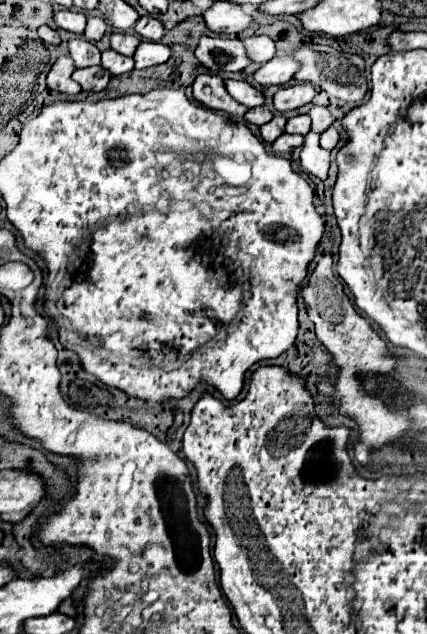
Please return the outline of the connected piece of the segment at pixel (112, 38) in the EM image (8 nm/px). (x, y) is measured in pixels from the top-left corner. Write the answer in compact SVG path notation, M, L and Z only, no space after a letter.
M115 31L109 35L109 43L113 47L113 51L121 53L121 55L133 55L137 45L139 45L139 37L131 35L131 33L121 33L121 31Z

